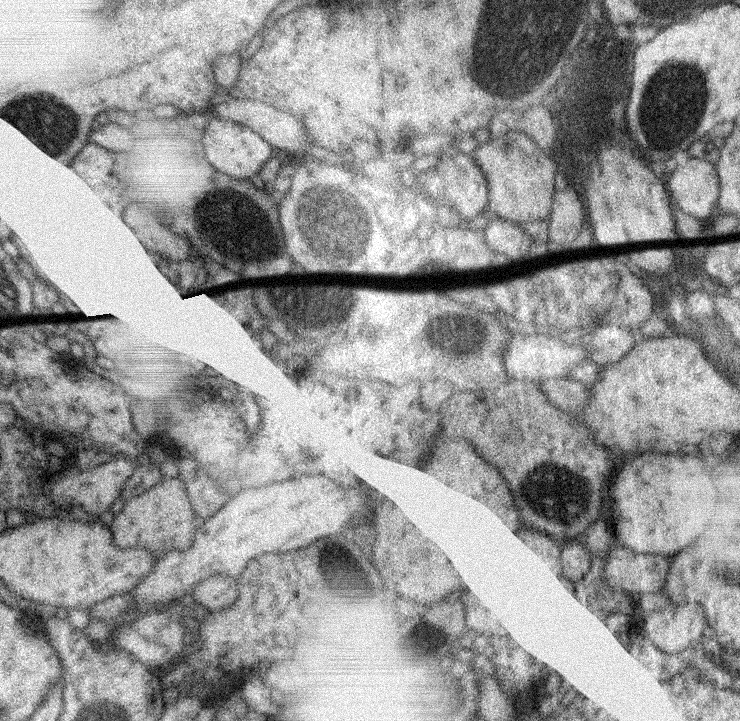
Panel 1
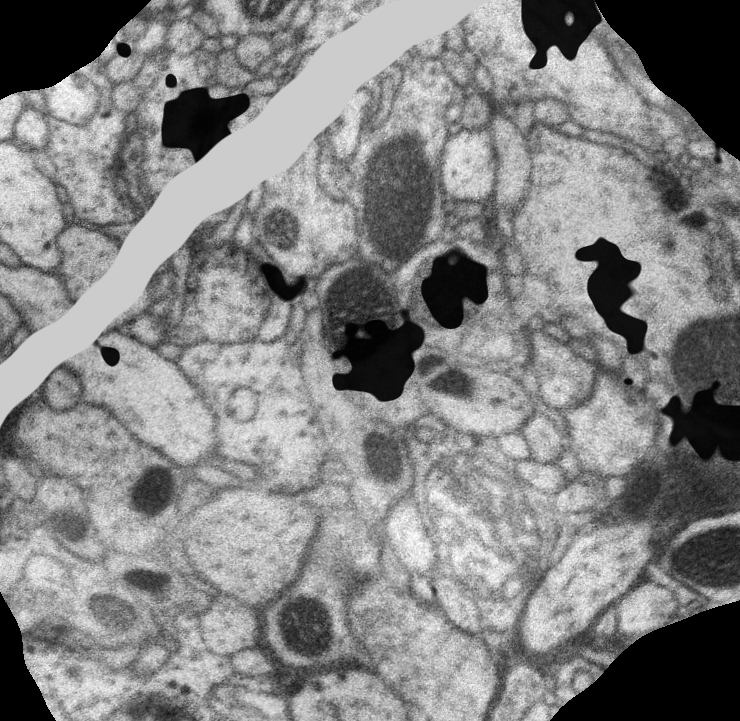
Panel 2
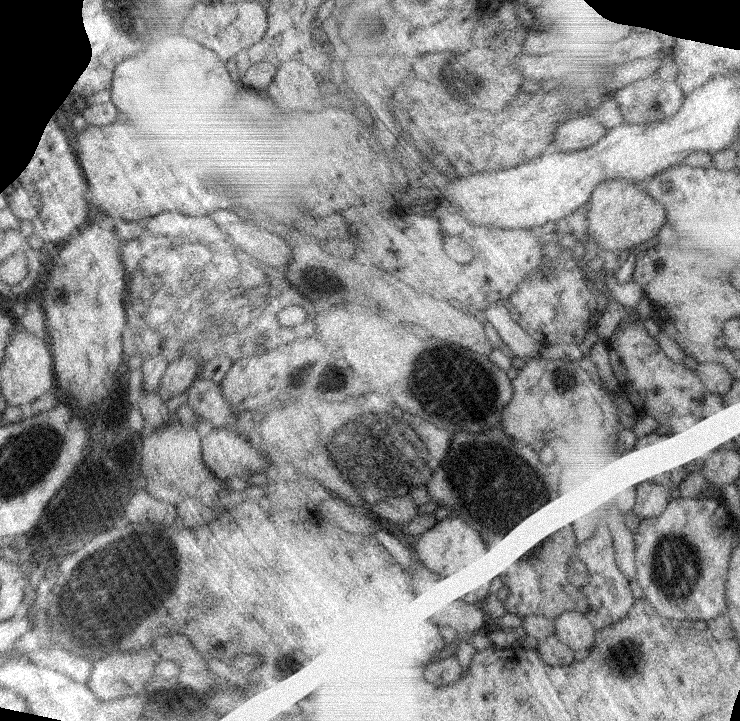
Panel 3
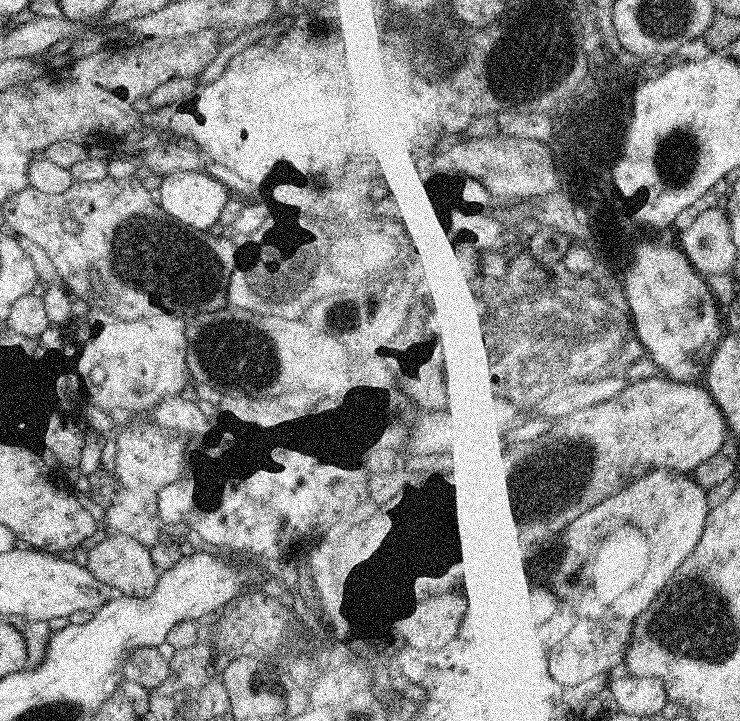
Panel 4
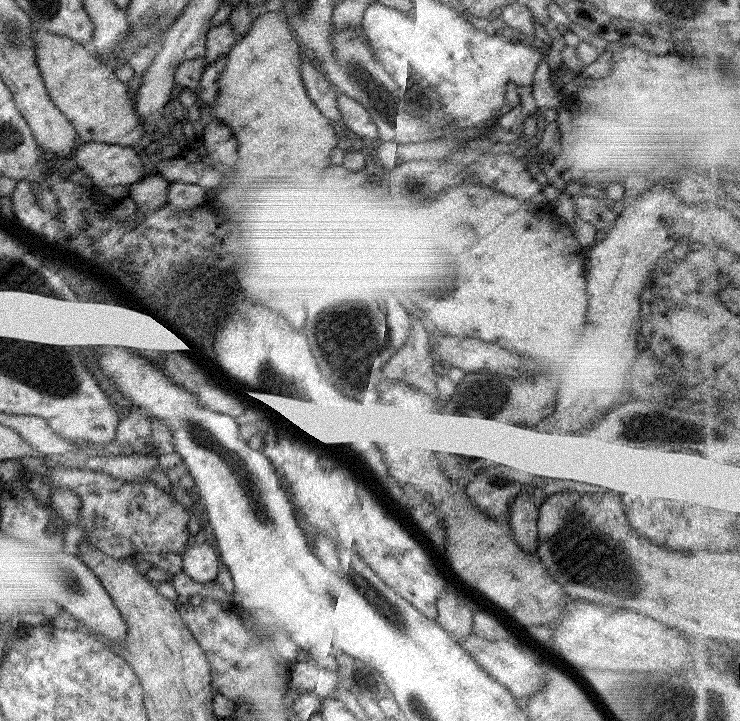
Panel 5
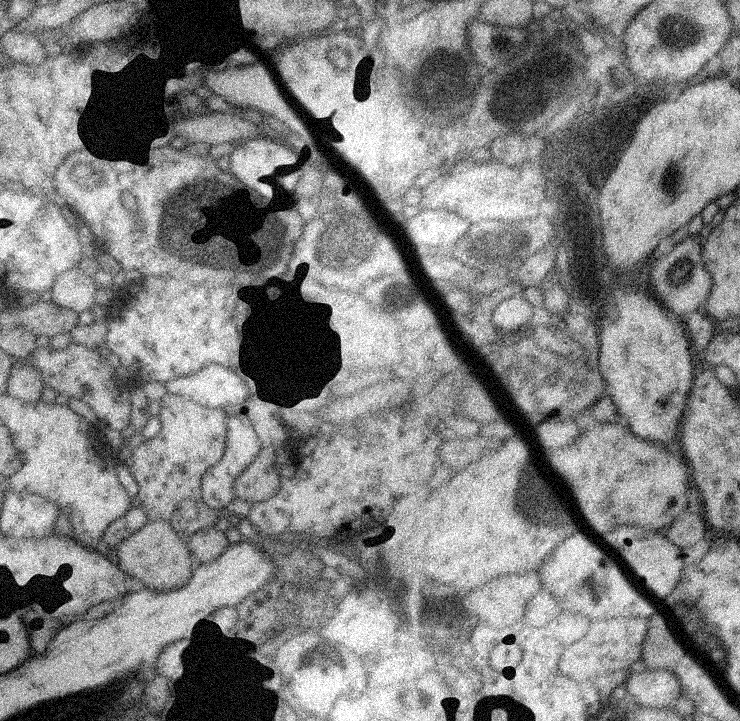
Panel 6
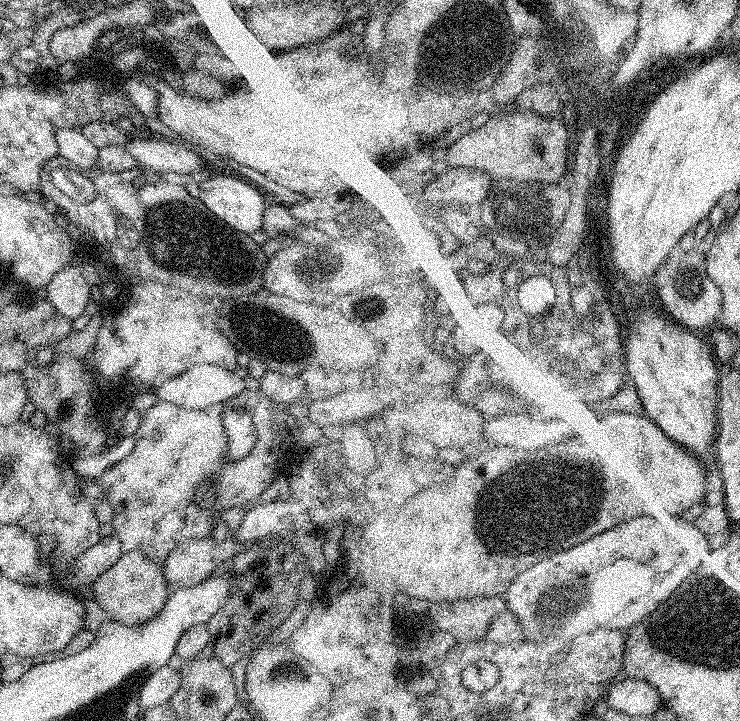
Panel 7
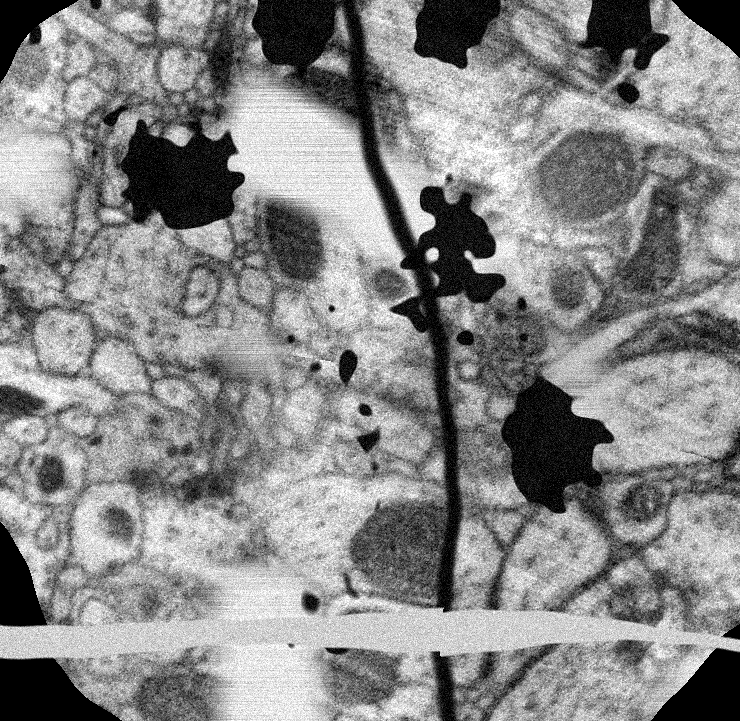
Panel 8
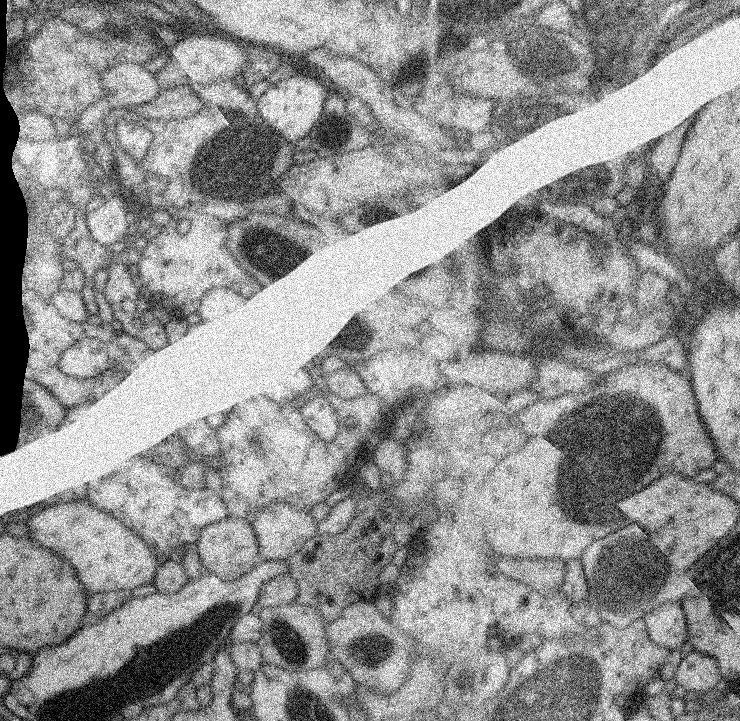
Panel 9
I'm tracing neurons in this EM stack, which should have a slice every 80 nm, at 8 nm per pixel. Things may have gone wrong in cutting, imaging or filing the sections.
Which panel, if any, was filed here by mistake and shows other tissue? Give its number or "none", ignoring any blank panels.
5

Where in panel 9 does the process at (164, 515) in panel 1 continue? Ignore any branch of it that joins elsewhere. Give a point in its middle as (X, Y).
(228, 547)

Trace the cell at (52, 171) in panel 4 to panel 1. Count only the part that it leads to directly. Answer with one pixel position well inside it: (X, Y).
(113, 137)

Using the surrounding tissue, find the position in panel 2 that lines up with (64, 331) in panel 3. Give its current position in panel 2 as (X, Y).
(592, 604)

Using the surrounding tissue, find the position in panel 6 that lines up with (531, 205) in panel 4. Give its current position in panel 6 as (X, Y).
(515, 240)

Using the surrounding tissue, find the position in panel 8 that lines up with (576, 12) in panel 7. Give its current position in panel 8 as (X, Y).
(688, 226)

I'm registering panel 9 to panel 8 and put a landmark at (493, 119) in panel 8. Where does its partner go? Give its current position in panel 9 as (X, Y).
(385, 8)

